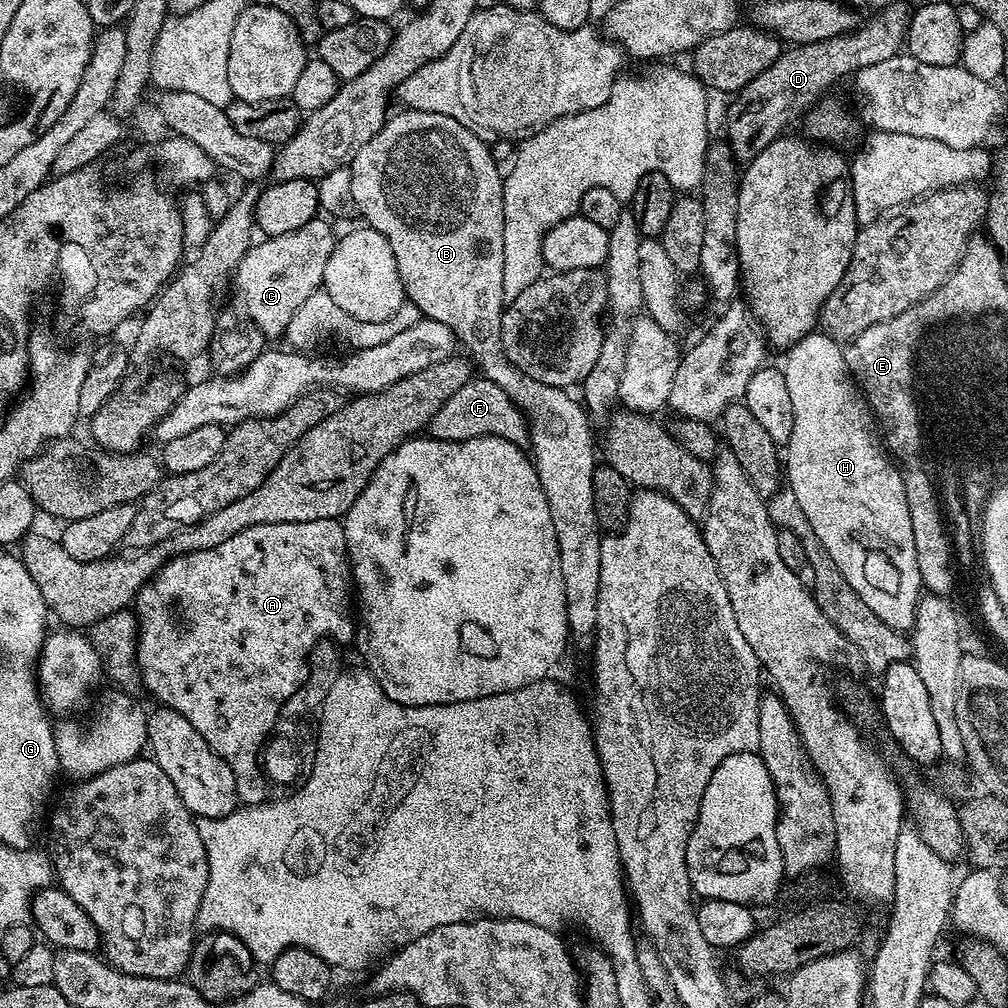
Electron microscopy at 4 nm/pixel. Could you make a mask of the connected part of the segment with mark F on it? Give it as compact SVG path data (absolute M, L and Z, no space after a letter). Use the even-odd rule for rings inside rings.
M483 378L469 380L462 390L450 394L450 398L434 414L428 424L427 435L433 440L469 440L479 436L501 436L521 446L529 443L528 418L517 408L516 403L494 382Z

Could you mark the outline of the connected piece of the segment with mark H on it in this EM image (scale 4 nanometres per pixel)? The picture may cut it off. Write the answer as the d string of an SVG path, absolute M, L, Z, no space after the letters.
M821 331L803 336L785 353L782 371L790 393L792 426L784 448L784 474L819 544L871 612L899 632L909 631L923 591L903 473L890 463L878 424L846 366L843 347Z

